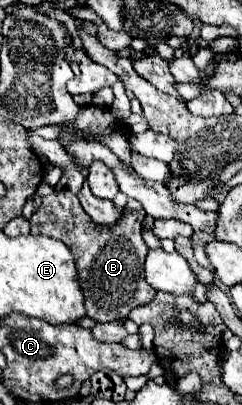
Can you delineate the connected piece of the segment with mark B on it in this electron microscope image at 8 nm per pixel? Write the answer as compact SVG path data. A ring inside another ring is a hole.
M79 199L77 207L39 207L29 219L31 235L55 237L71 247L77 257L87 315L99 323L115 321L117 317L125 319L133 307L145 305L153 299L153 287L143 279L143 263L149 251L141 237L145 211L137 199L129 199L125 207L127 209L123 211L123 219L117 223L117 227L111 229L93 223L91 217L83 211Z

